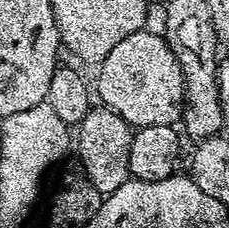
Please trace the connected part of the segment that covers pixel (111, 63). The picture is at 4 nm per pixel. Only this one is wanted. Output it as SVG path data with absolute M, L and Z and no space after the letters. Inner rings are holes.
M150 29L131 33L115 45L111 53L102 60L102 72L95 84L97 95L104 106L131 125L149 123L176 124L185 102L185 78L177 64L175 53L160 34Z

